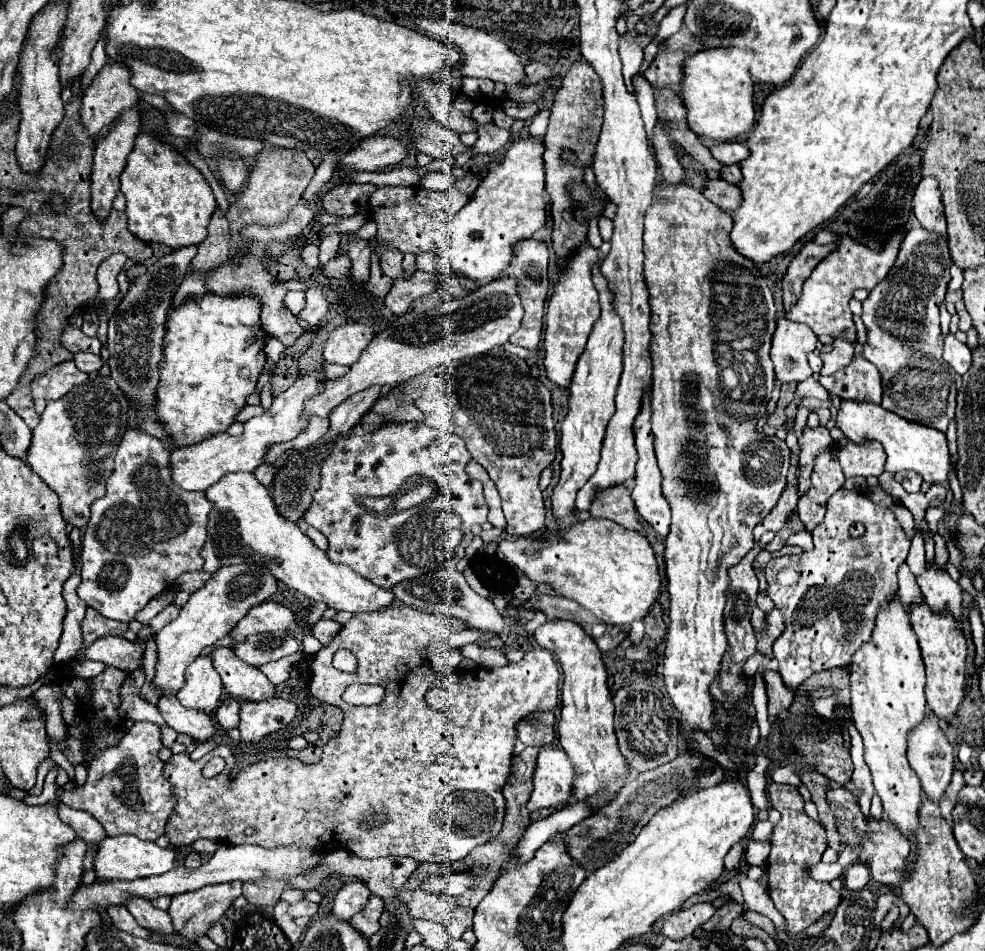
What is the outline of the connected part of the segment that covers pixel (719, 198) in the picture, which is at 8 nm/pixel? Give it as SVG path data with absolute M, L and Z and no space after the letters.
M720 178L706 180L702 194L726 212L736 210L736 204L740 204L740 192L736 192L736 188L732 188L732 184L728 184L726 180L720 180Z

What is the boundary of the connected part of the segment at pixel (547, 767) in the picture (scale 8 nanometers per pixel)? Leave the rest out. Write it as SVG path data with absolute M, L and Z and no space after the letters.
M548 746L538 752L536 770L532 776L532 796L528 802L528 810L554 808L562 800L568 800L568 786L572 784L572 766L568 764L568 756L560 746Z

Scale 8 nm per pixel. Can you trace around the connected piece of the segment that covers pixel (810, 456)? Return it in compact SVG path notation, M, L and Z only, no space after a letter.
M806 428L804 436L800 438L802 454L800 454L800 492L804 494L808 490L808 476L812 474L812 464L816 452L822 452L824 448L832 448L834 440L828 432L828 428Z

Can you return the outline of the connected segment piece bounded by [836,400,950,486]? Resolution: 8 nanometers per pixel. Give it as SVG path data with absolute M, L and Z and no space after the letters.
M842 400L840 410L836 414L836 428L844 432L844 436L854 444L864 442L880 442L888 454L886 470L890 474L896 474L900 470L914 470L918 472L926 482L944 484L946 486L946 474L950 470L950 452L946 434L936 432L934 428L924 428L922 424L914 424L904 420L902 416L896 416L888 410L884 410L880 404L872 402L858 402L858 400Z

